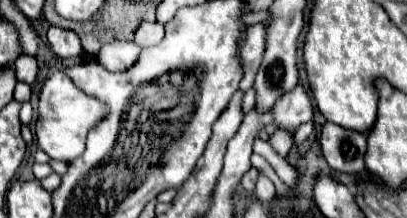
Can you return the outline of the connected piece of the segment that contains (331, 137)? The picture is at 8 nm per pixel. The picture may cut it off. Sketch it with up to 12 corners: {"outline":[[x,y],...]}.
{"outline":[[327,122],[321,132],[333,170],[359,174],[367,136]]}

